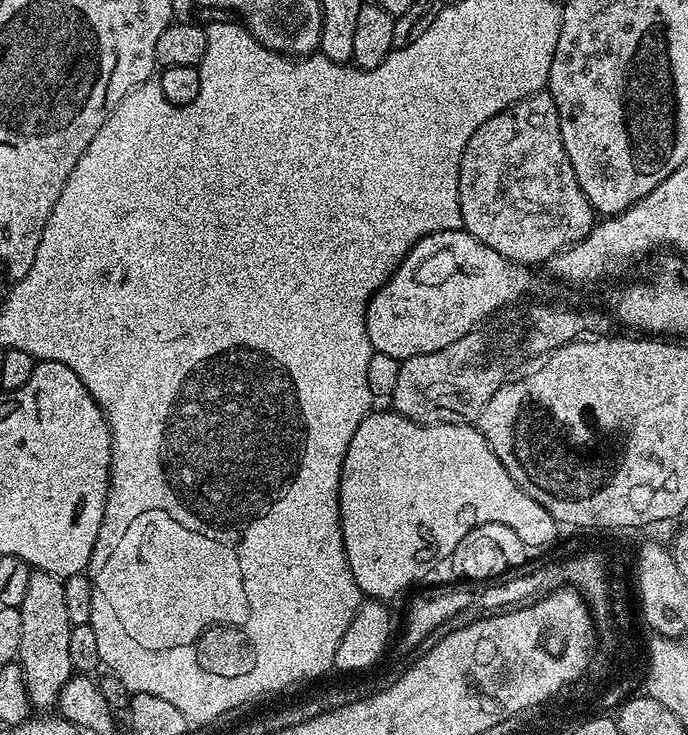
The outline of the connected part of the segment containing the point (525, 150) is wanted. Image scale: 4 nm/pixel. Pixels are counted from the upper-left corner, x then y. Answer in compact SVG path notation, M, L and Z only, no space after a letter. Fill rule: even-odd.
M547 90L522 98L474 130L462 154L458 190L463 231L507 260L515 260L525 266L547 265L558 253L582 242L598 223L597 213L592 211L586 194L582 194L578 178L574 178L574 166L570 166L570 158L566 158L558 110L551 92Z

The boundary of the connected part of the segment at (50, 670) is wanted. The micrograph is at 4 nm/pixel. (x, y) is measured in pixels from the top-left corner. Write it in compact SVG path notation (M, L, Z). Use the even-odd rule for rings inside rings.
M32 571L30 583L26 589L26 599L22 601L19 610L22 614L22 646L20 647L18 663L20 669L24 671L28 697L33 709L55 709L60 702L62 686L66 686L68 679L74 675L74 669L70 662L70 630L73 624L70 622L69 616L66 615L66 594L64 593L63 579L49 572Z

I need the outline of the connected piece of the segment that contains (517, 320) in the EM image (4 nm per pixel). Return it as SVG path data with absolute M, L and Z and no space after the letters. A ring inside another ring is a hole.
M520 302L497 312L483 326L458 338L458 342L450 342L450 346L442 350L401 360L398 386L394 386L394 394L390 397L391 407L416 424L472 424L479 421L486 402L490 402L492 395L513 375L512 368L518 367L527 356L540 358L572 340L581 339L585 333L604 334L609 331L608 320L600 312L588 312L583 316L572 308L528 303Z

